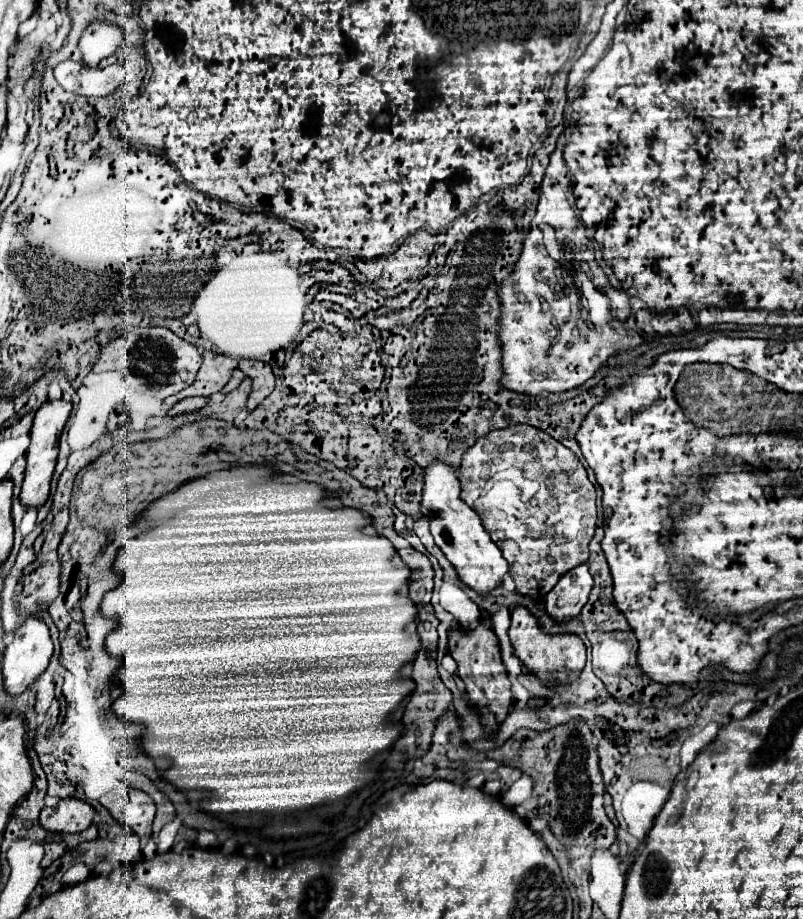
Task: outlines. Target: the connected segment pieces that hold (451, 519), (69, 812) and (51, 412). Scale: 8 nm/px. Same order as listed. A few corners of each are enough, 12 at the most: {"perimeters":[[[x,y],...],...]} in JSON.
{"perimeters":[[[424,470],[422,510],[436,546],[480,594],[508,564],[460,498],[458,470]],[[78,798],[44,806],[40,824],[52,832],[82,832],[94,808]],[[44,402],[34,416],[20,500],[42,506],[72,404]]]}

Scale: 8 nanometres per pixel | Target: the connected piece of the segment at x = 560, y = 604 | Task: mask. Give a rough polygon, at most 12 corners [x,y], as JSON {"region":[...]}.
{"region":[[588,564],[566,572],[544,598],[556,620],[578,616],[592,590]]}

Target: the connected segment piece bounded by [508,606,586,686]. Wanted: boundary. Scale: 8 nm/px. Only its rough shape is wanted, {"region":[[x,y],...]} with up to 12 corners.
{"region":[[526,606],[510,616],[516,656],[542,682],[570,682],[586,662],[578,634],[548,634]]}

